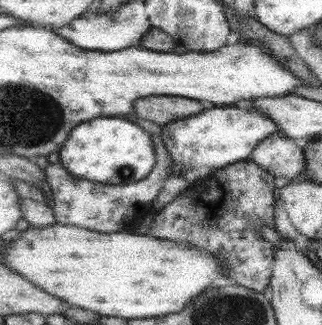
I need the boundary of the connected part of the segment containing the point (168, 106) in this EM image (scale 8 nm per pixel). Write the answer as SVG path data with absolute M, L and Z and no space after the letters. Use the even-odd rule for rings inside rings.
M144 96L132 104L132 111L137 118L150 120L159 126L197 115L202 111L202 106L197 100L179 96Z

